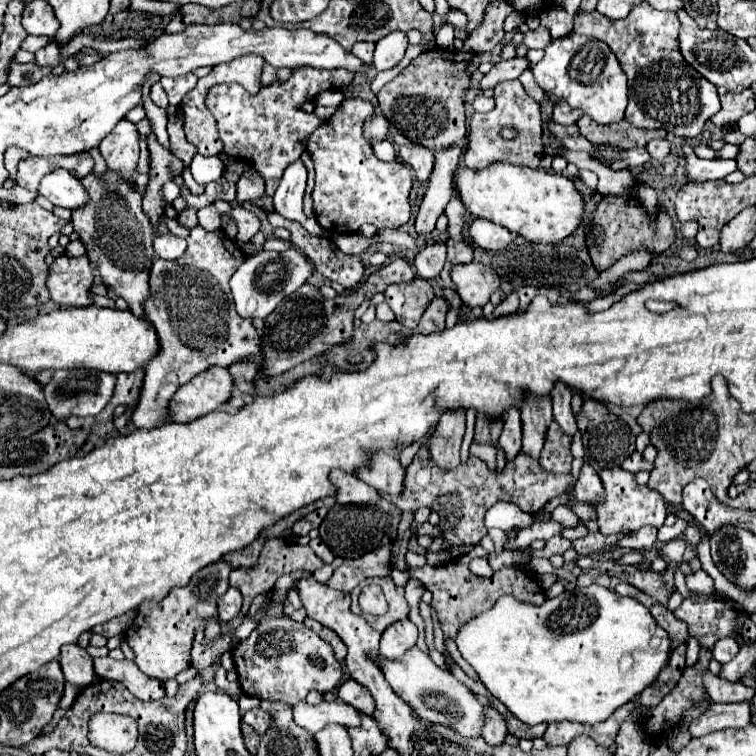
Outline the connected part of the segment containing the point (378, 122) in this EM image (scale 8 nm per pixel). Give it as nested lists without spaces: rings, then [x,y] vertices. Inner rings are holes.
[[[372,116],[364,124],[364,136],[370,140],[370,144],[378,144],[388,138],[388,120],[384,116]]]

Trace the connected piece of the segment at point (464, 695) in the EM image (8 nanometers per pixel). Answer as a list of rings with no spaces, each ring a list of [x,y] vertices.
[[[410,648],[400,660],[386,660],[378,656],[380,668],[392,686],[392,690],[416,710],[416,714],[432,724],[444,724],[456,728],[462,736],[474,738],[482,730],[482,704],[474,698],[474,694],[460,684],[450,672],[438,668],[428,654],[420,652],[418,648]]]

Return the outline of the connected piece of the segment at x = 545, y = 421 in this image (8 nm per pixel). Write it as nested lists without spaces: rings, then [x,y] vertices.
[[[528,396],[528,400],[522,402],[520,412],[522,412],[522,426],[524,426],[522,450],[524,450],[524,454],[532,456],[534,460],[540,460],[546,432],[554,420],[552,400],[548,400],[548,398],[536,400],[536,396]]]

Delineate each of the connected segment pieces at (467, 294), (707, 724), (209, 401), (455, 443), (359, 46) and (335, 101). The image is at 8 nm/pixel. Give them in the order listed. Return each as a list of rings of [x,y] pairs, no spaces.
[[[476,262],[456,264],[450,276],[462,302],[470,308],[484,306],[490,300],[490,294],[500,286],[500,276],[496,274],[496,270],[492,266]]]
[[[712,704],[700,718],[690,722],[692,736],[706,736],[724,728],[746,728],[750,726],[750,704]]]
[[[214,366],[188,384],[178,388],[172,396],[172,422],[192,422],[208,412],[220,408],[232,390],[232,378],[226,368]]]
[[[448,412],[442,416],[438,434],[430,440],[430,456],[442,470],[460,466],[460,444],[464,436],[464,414]]]
[[[356,42],[352,47],[352,52],[364,60],[364,62],[372,62],[372,52],[374,52],[374,42]]]
[[[326,90],[314,98],[316,104],[324,104],[324,106],[338,106],[342,100],[344,100],[344,94],[340,90]]]

